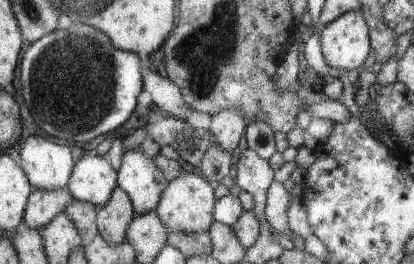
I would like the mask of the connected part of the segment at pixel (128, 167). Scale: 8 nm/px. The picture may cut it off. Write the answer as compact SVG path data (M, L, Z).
M124 150L119 168L119 188L130 196L137 216L156 210L167 183L156 161L139 150Z

